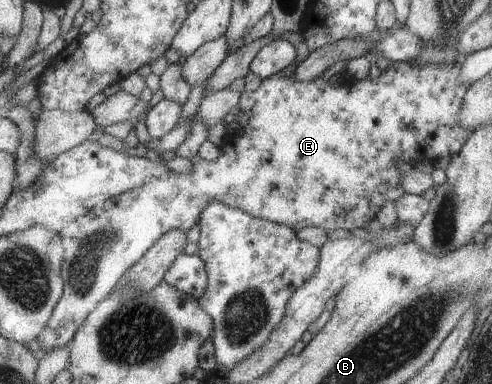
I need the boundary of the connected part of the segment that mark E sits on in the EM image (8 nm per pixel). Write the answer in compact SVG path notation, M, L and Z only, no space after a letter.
M402 61L401 63L393 62L380 76L374 80L365 78L357 80L354 84L340 84L333 86L328 80L324 80L322 76L309 81L297 81L292 75L287 76L281 73L273 74L268 78L262 79L257 90L244 91L239 100L239 107L249 114L251 122L238 136L226 138L220 146L220 156L214 161L205 161L198 154L191 158L192 170L187 173L177 173L172 171L163 177L151 177L142 186L134 187L132 190L123 192L114 199L109 199L104 203L98 203L96 207L88 211L84 216L74 219L64 230L62 240L65 243L65 264L62 276L65 277L65 295L57 304L45 330L38 336L41 347L39 355L46 352L68 346L73 340L73 336L77 334L78 327L88 318L89 314L97 307L97 304L104 300L114 289L120 286L122 275L129 270L133 264L136 264L145 254L146 251L165 235L168 231L180 229L186 234L196 224L200 222L203 211L210 203L214 201L225 204L233 209L243 210L246 214L259 219L275 222L279 225L286 225L297 231L306 227L320 227L325 231L334 230L335 228L344 228L351 231L353 228L365 227L368 222L372 222L378 214L378 210L386 204L386 202L396 202L402 195L406 194L401 187L402 173L396 164L403 160L407 163L421 161L431 161L444 159L456 155L461 148L470 140L473 132L462 124L459 113L462 112L463 100L472 84L463 83L459 79L461 74L460 62L457 64L441 65L428 63L427 65L415 65L412 61Z

